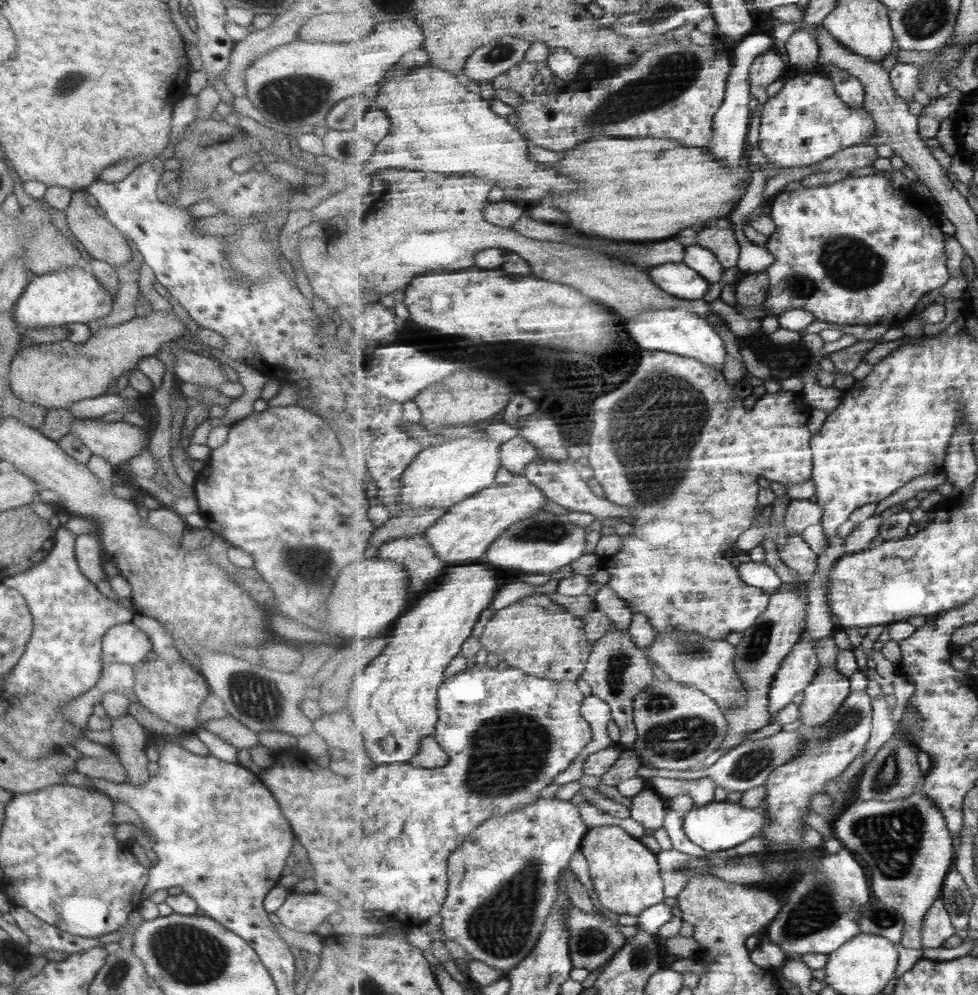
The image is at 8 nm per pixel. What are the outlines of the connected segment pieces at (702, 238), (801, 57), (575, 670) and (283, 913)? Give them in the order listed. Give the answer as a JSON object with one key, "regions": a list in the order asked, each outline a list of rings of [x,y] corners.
{"regions":[[[[720,226],[720,228],[708,228],[708,230],[702,230],[698,234],[698,244],[716,254],[720,259],[720,263],[724,265],[724,269],[730,270],[730,268],[739,267],[742,245],[732,227]]],[[[796,30],[786,42],[789,62],[800,73],[816,70],[820,65],[821,46],[819,39],[810,31]]],[[[542,593],[529,596],[524,600],[496,611],[494,618],[487,624],[481,637],[482,646],[487,652],[507,661],[512,668],[526,674],[550,678],[554,682],[578,682],[583,678],[594,643],[586,637],[586,623],[583,618],[554,602],[553,594]]],[[[292,892],[275,914],[290,930],[314,933],[316,927],[324,920],[337,919],[345,922],[344,916],[328,918],[328,914],[336,910],[338,910],[338,904],[318,892],[307,894]]]]}

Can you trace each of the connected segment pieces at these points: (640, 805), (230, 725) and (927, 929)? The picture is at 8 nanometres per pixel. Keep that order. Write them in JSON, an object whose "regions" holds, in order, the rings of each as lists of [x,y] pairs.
{"regions":[[[[655,787],[644,789],[642,793],[632,799],[632,818],[645,828],[660,830],[665,826],[669,815],[668,809],[670,809],[666,808],[664,797]]],[[[228,714],[202,723],[200,727],[212,734],[216,734],[216,736],[219,736],[238,750],[260,746],[258,733],[250,730]]],[[[940,897],[926,915],[923,926],[924,947],[940,948],[952,936],[956,936],[951,912],[946,906],[944,897]]]]}

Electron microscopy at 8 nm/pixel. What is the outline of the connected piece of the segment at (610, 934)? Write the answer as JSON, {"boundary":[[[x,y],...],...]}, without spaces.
{"boundary":[[[572,905],[567,910],[567,926],[571,932],[570,948],[573,953],[575,968],[598,970],[600,966],[607,965],[620,952],[629,941],[622,933],[620,923],[616,924],[612,917],[604,915],[601,911],[586,912],[582,907]]]}

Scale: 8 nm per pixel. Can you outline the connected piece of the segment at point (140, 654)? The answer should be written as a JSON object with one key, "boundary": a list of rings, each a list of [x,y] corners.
{"boundary":[[[131,622],[118,624],[110,629],[102,640],[102,662],[104,669],[109,664],[120,662],[136,665],[146,658],[154,646],[148,635]]]}

